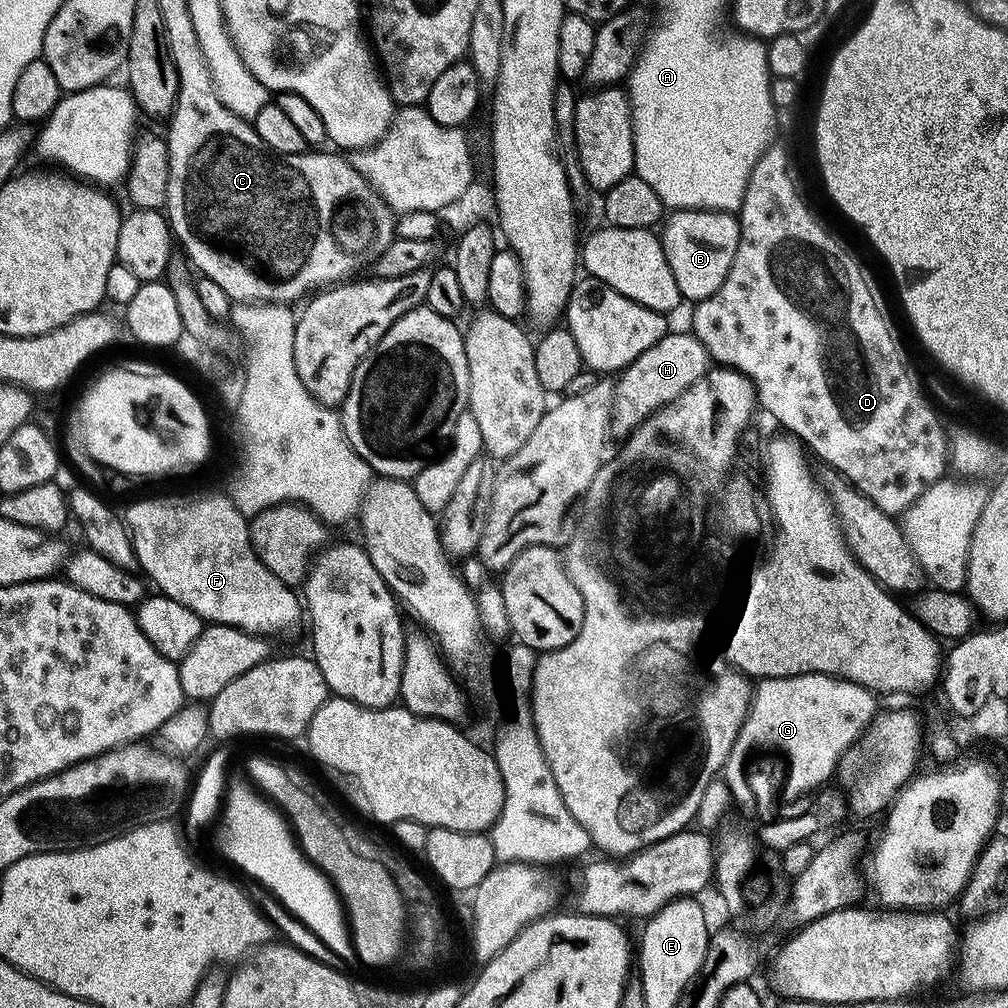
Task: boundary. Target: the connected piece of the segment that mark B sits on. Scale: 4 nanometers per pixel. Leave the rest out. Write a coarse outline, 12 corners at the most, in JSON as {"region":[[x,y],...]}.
{"region":[[667,213],[659,233],[685,301],[726,282],[740,241],[733,213]]}

